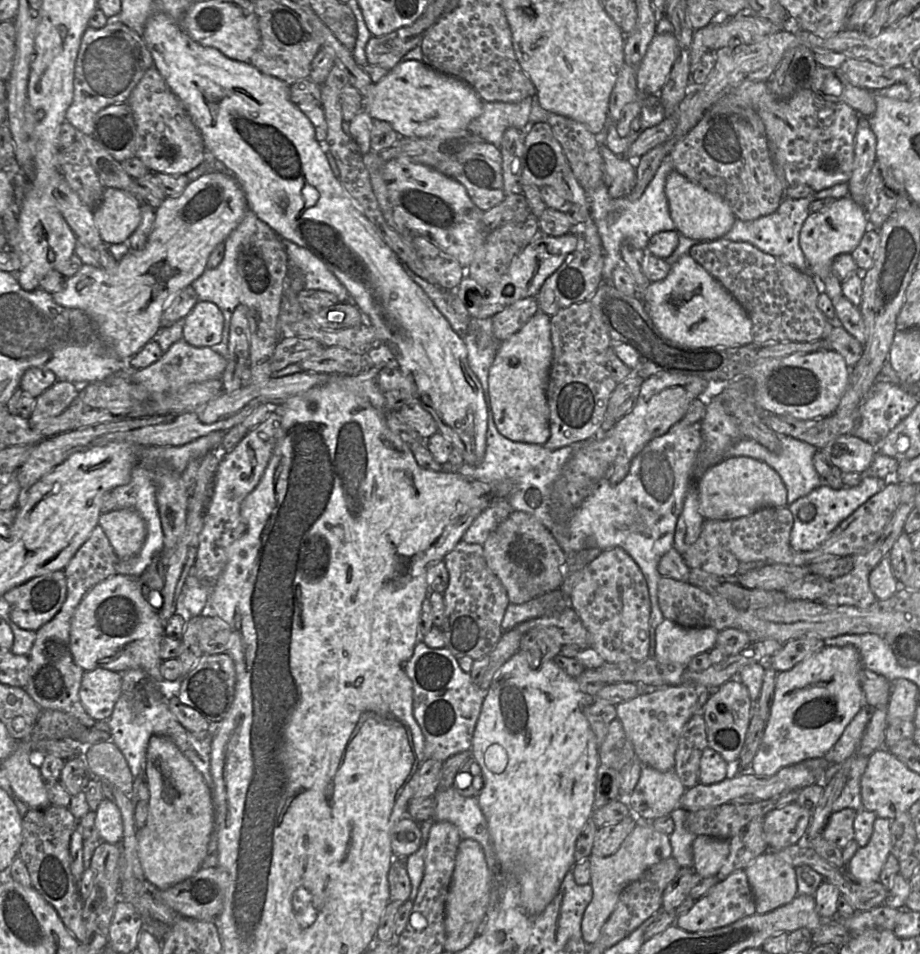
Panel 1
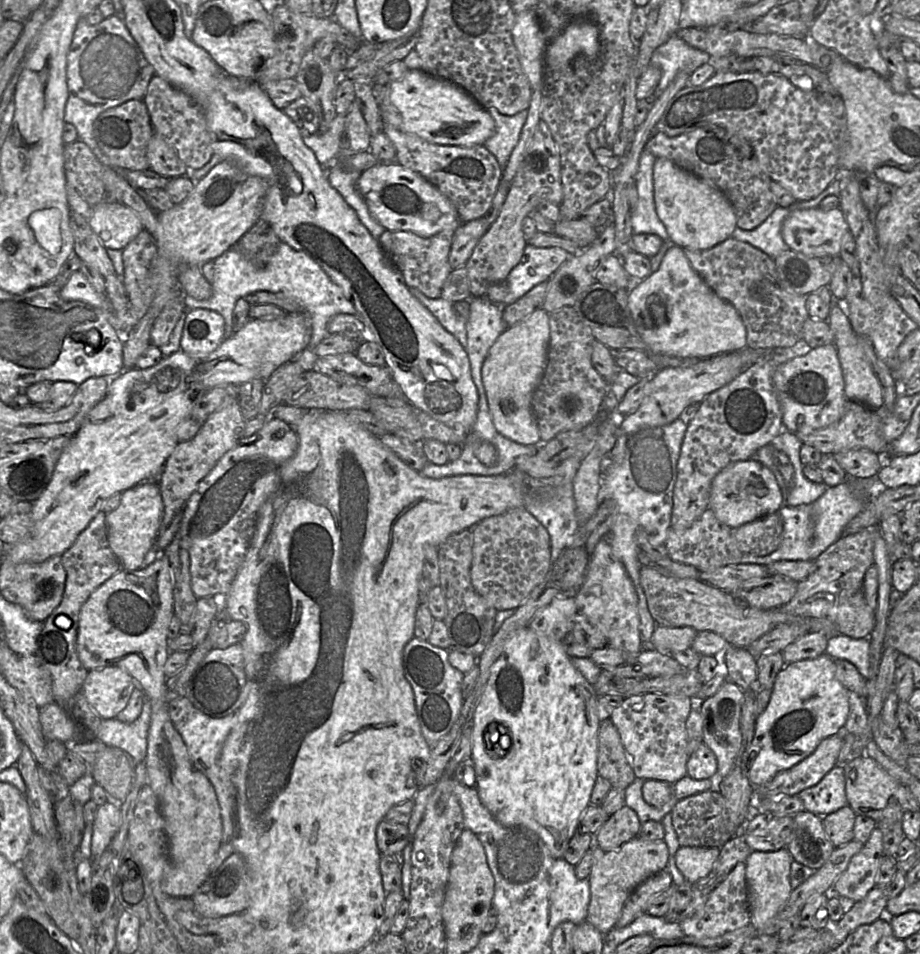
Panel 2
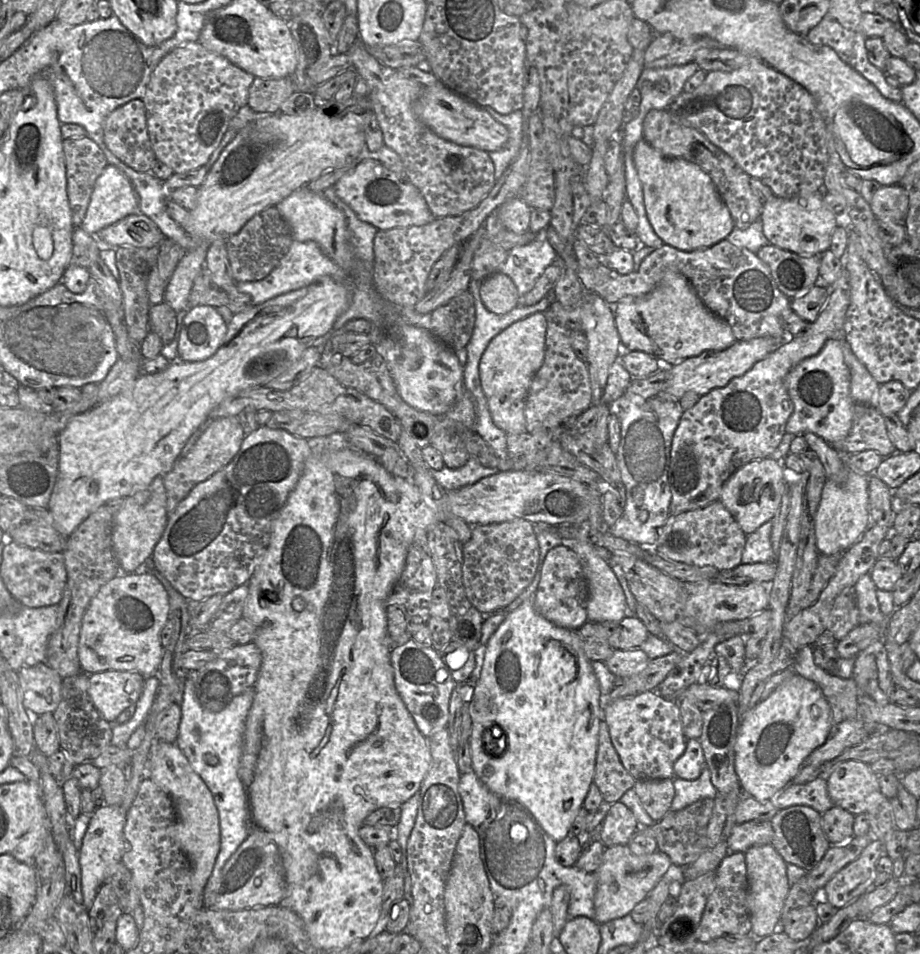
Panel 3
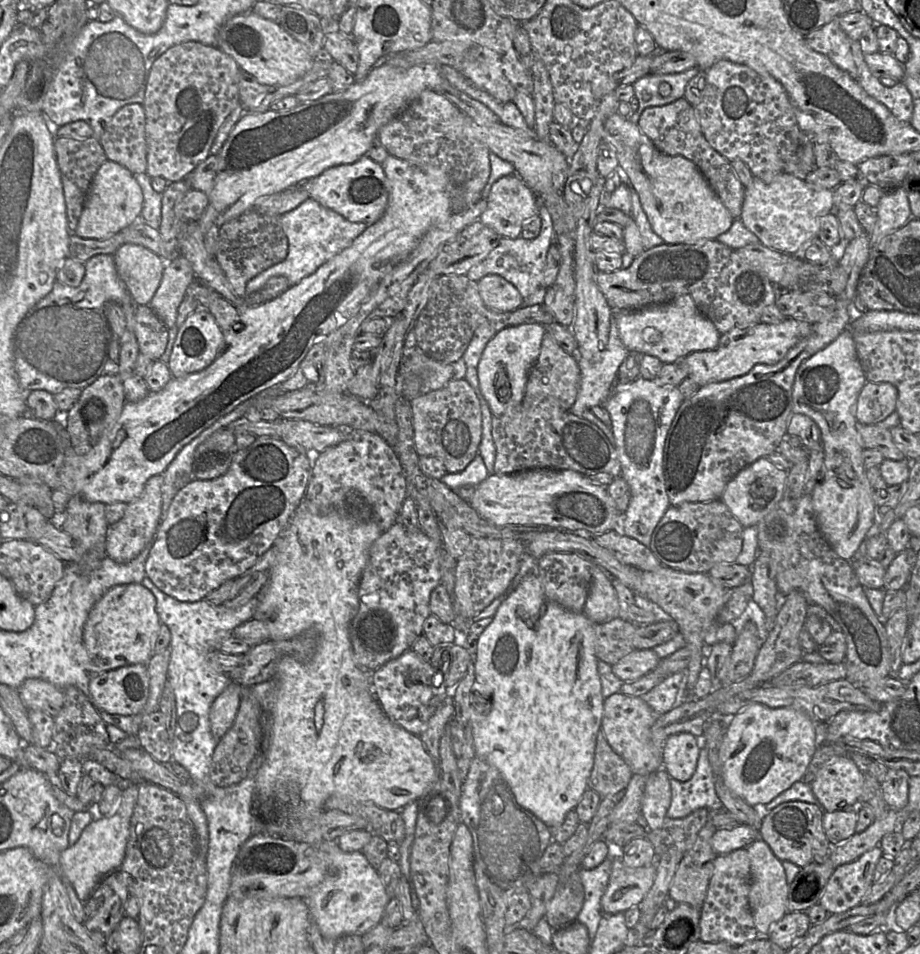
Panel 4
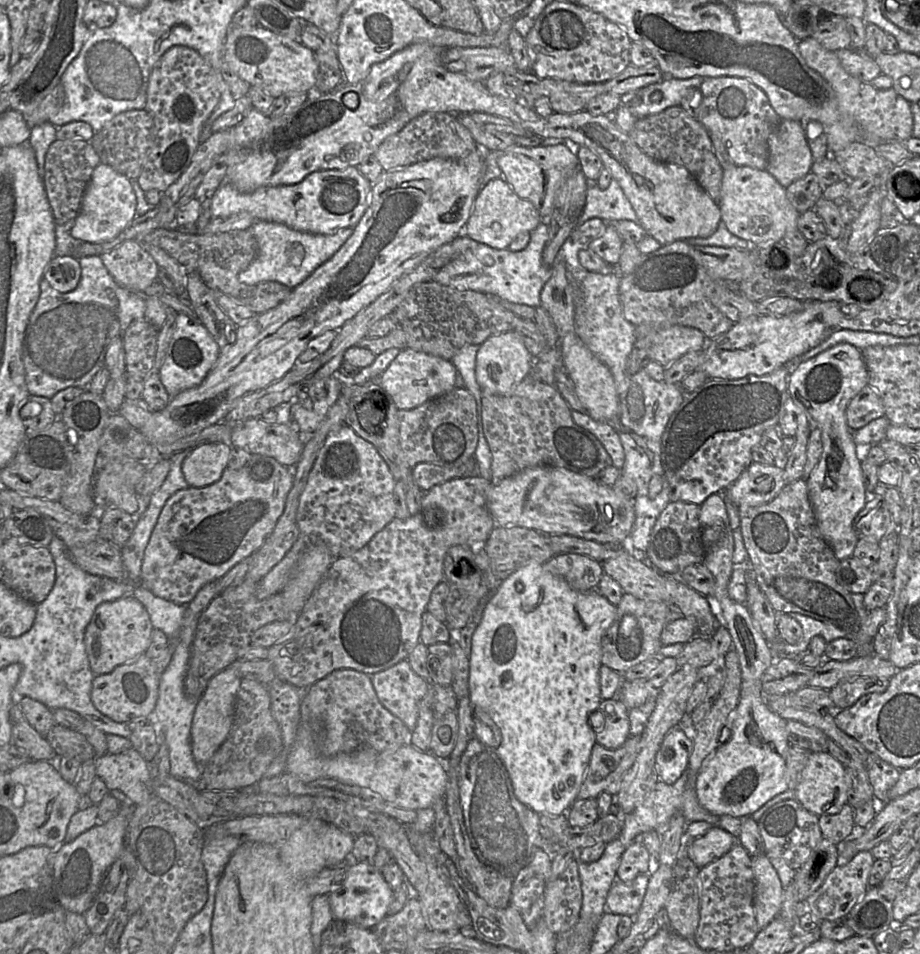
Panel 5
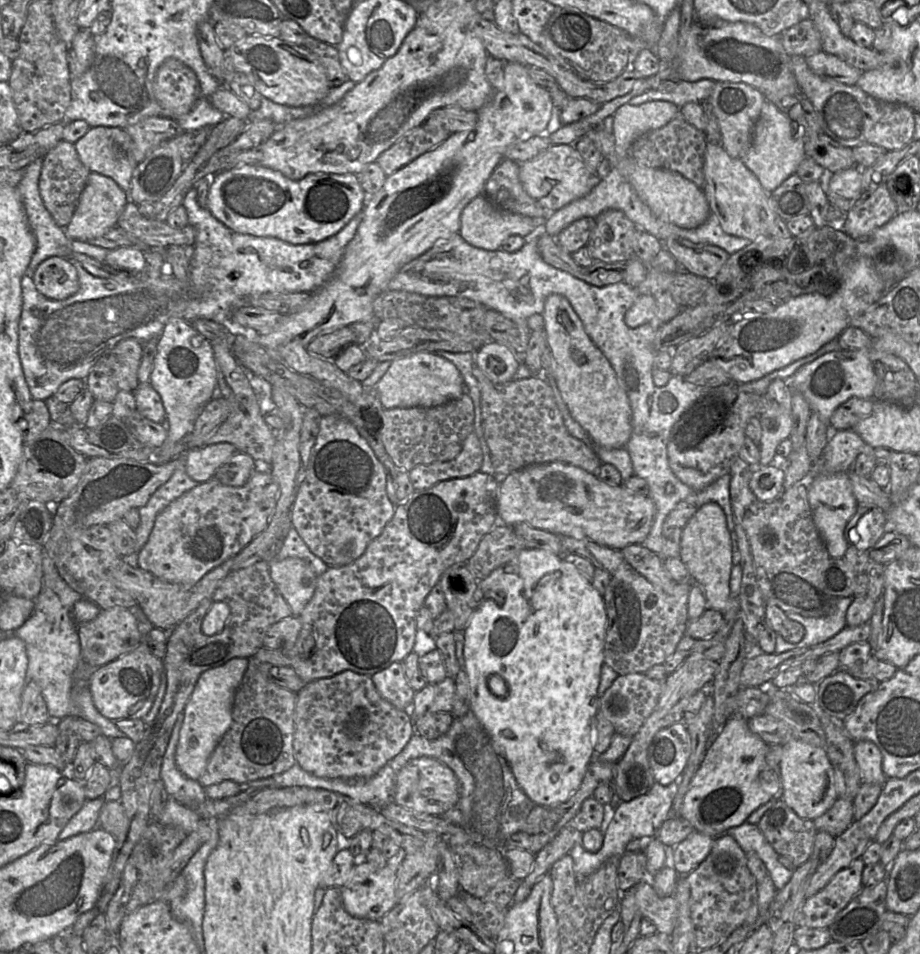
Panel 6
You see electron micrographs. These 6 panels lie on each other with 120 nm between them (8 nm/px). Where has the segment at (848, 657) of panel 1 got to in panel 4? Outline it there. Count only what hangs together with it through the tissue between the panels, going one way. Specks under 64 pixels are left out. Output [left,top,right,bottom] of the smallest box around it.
[719,704,816,805]

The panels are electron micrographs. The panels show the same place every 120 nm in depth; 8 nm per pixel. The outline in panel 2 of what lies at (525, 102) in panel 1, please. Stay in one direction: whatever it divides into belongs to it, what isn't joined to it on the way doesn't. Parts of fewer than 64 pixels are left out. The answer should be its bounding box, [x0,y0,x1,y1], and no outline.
[484,107,528,169]

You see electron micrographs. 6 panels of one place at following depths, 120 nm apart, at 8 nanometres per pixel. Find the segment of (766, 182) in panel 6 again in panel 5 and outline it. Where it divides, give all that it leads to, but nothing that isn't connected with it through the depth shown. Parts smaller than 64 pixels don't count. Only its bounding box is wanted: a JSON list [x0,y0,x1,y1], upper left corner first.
[766,119,813,188]

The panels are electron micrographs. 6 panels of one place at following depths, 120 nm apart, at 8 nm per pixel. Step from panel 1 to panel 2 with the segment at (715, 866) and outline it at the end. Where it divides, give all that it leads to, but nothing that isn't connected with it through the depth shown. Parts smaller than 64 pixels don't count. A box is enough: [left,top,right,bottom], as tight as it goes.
[675,846,720,883]

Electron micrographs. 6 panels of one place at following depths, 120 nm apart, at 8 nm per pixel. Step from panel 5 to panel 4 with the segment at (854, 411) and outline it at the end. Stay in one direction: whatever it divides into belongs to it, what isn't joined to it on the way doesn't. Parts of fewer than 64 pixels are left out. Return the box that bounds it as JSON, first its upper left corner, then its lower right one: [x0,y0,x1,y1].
[855,381,898,424]

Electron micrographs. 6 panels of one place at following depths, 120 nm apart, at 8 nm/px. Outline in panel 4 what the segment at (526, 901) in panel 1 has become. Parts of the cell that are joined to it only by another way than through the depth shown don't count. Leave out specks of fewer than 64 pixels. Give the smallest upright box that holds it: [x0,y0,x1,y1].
[471,573,604,828]

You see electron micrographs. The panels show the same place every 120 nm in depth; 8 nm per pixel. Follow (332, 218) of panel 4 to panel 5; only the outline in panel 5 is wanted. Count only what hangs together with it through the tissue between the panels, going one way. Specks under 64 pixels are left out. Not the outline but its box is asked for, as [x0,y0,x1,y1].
[239,221,354,289]

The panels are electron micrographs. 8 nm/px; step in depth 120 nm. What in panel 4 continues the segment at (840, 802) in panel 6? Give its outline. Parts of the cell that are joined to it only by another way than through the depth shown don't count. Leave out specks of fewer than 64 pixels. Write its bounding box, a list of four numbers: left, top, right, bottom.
[822,809,857,846]

